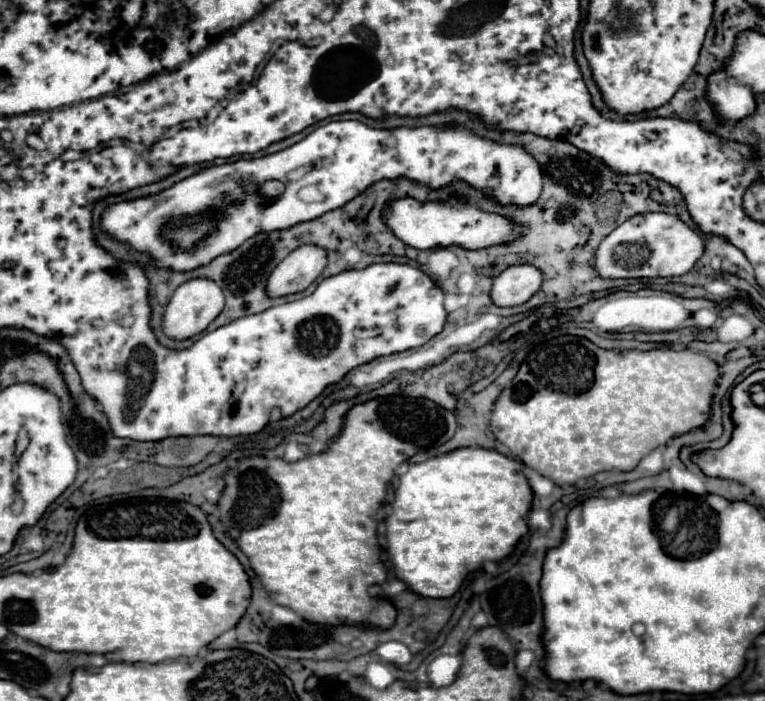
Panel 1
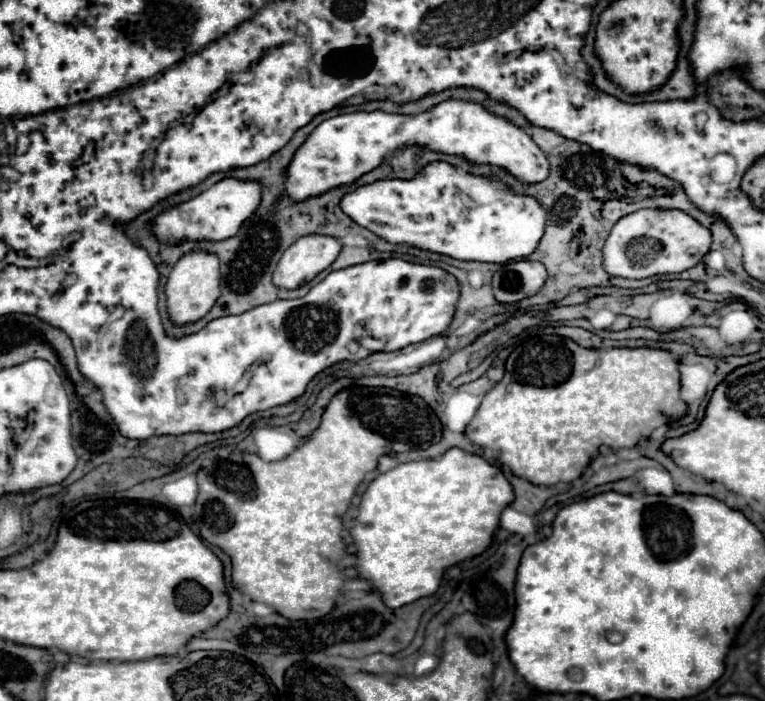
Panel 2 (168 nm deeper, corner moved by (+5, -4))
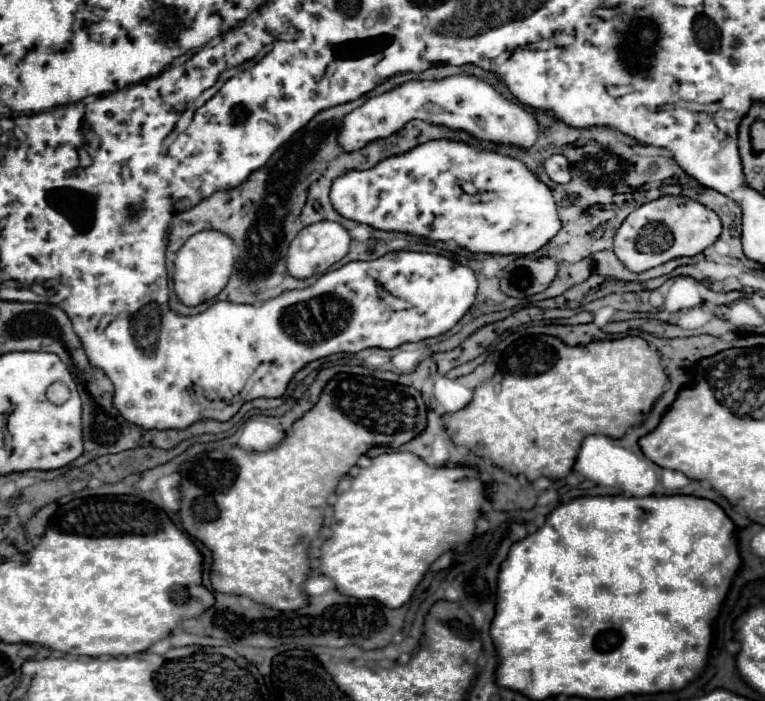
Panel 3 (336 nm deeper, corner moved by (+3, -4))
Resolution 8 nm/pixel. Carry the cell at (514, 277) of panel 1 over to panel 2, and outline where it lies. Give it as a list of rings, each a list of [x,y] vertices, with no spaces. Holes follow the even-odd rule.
[[[510,261],[494,273],[492,289],[500,303],[518,303],[536,295],[546,281],[546,267],[540,261]]]

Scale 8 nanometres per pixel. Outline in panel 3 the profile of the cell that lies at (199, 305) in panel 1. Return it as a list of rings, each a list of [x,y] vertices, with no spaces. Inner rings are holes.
[[[202,231],[192,235],[184,247],[178,251],[174,261],[174,293],[180,303],[188,307],[196,307],[214,299],[228,283],[230,271],[234,267],[234,243],[230,237],[218,231]]]

